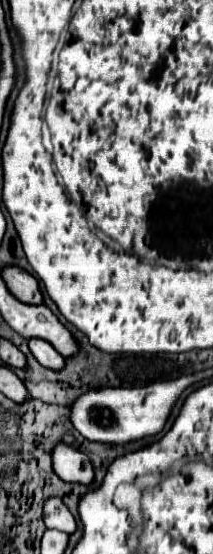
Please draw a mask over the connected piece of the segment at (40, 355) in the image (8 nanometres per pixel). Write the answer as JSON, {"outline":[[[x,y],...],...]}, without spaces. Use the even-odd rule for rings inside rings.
{"outline":[[[31,338],[29,340],[29,350],[37,358],[37,362],[41,362],[45,368],[57,370],[57,368],[61,368],[61,364],[65,364],[65,358],[61,354],[57,354],[57,350],[45,340]]]}

